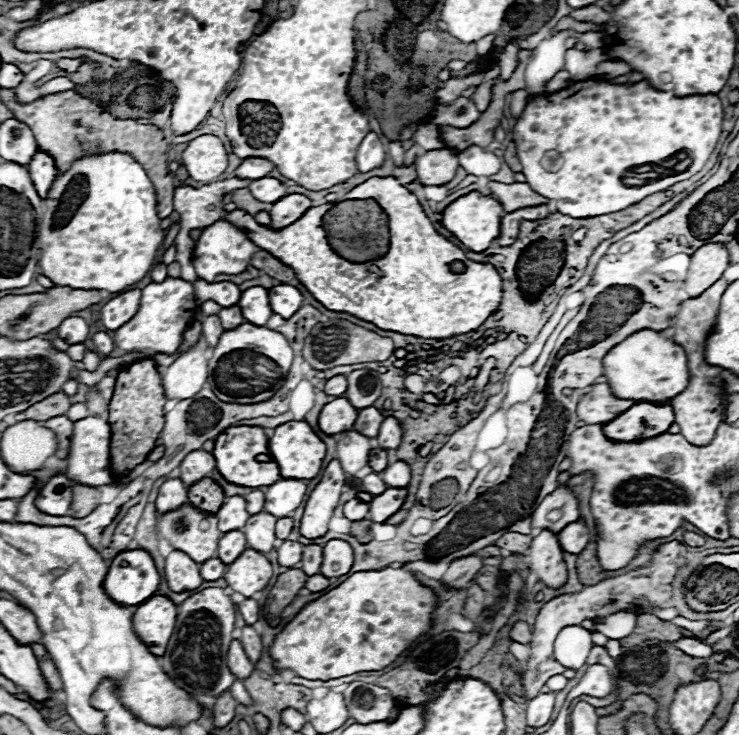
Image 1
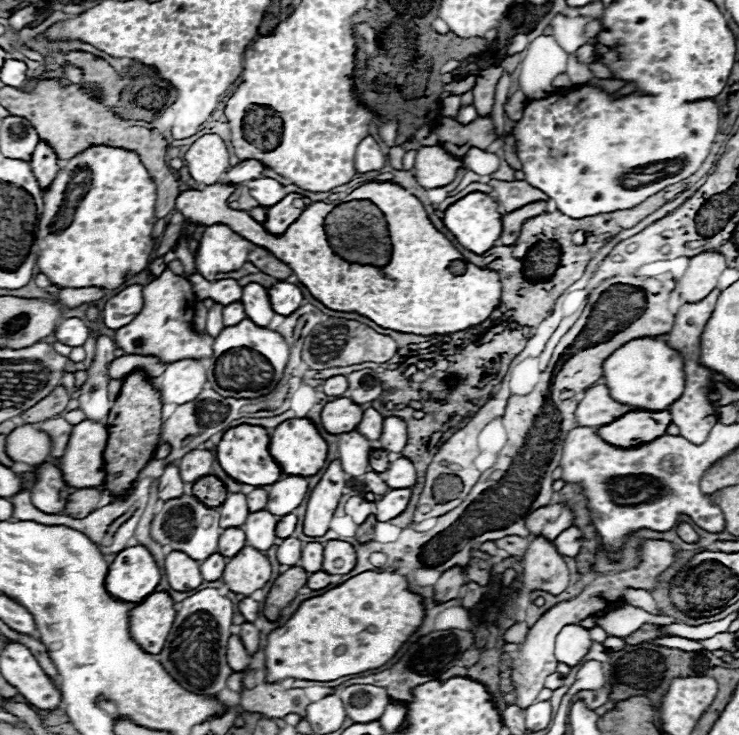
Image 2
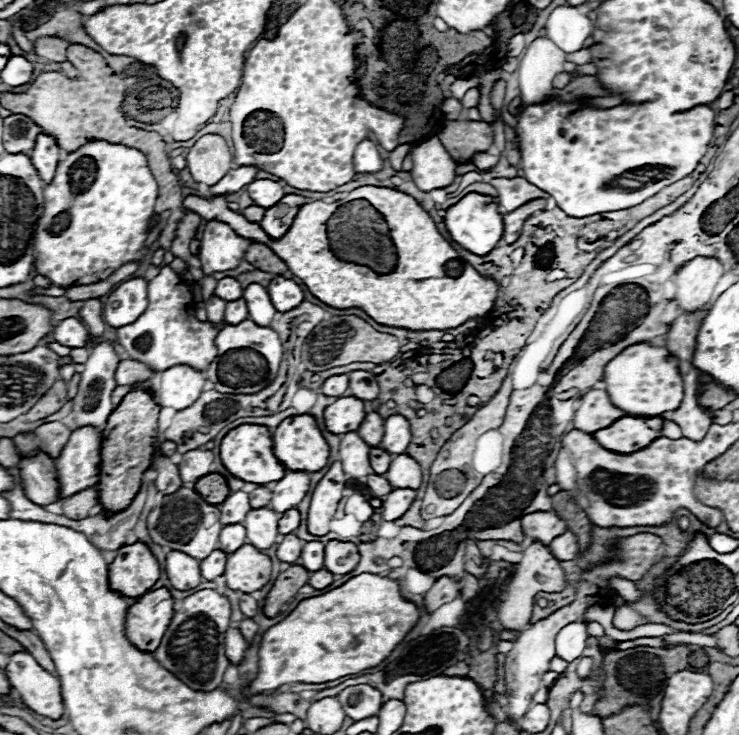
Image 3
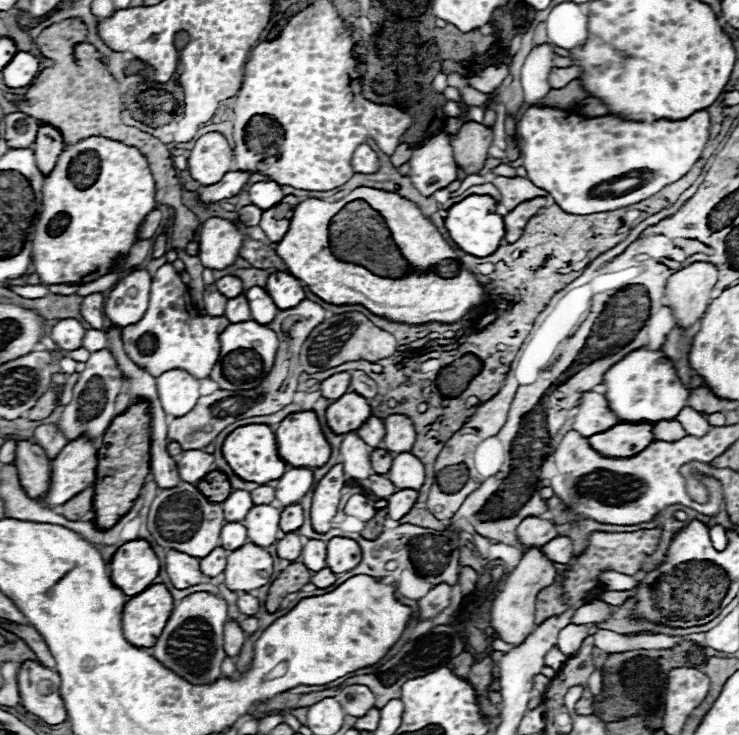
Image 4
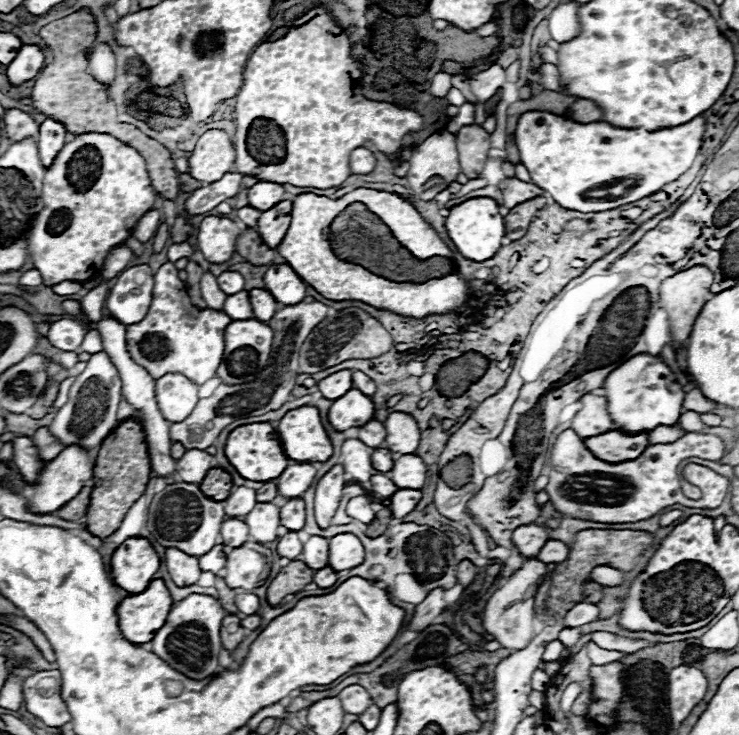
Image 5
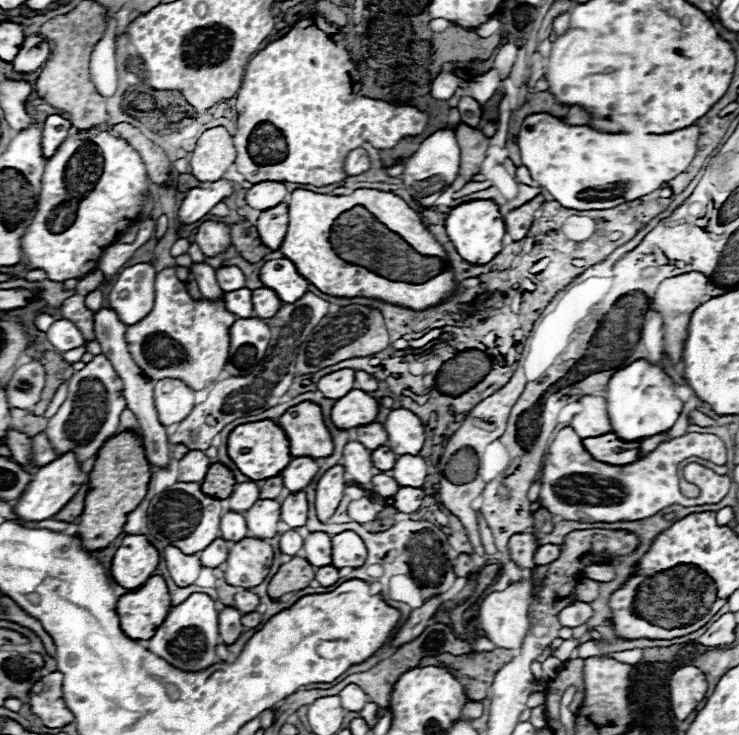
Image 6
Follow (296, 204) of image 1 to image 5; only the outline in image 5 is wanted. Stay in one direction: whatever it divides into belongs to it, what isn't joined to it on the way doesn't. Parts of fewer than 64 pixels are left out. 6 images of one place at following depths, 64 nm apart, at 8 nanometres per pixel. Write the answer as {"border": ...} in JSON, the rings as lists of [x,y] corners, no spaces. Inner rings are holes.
{"border":[[[282,200],[274,208],[264,210],[260,214],[256,226],[262,240],[266,240],[270,248],[276,248],[286,236],[286,230],[290,226],[290,212],[292,212],[292,200]]]}

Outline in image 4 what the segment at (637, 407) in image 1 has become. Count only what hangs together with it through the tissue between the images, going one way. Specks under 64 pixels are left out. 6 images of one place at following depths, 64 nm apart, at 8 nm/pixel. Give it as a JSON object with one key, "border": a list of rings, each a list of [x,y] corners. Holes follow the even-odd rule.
{"border":[[[616,424],[606,432],[598,432],[598,436],[590,436],[588,442],[604,456],[626,458],[642,452],[654,442],[652,428],[654,424]]]}

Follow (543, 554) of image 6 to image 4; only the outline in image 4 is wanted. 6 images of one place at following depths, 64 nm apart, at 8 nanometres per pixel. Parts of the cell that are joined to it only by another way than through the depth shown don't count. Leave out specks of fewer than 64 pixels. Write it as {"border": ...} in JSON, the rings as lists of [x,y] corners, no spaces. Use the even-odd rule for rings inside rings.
{"border":[[[558,536],[542,546],[542,552],[552,560],[560,564],[568,564],[572,560],[572,540],[568,536]]]}

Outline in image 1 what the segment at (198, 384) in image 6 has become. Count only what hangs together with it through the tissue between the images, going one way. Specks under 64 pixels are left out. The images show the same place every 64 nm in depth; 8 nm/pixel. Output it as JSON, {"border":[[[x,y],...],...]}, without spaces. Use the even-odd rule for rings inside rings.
{"border":[[[166,278],[164,282],[148,284],[142,288],[140,306],[138,312],[114,332],[114,344],[120,350],[126,352],[164,352],[172,354],[182,342],[182,334],[188,328],[188,322],[192,320],[192,312],[188,310],[188,296],[194,294],[194,288],[190,282],[184,282],[180,278]]]}

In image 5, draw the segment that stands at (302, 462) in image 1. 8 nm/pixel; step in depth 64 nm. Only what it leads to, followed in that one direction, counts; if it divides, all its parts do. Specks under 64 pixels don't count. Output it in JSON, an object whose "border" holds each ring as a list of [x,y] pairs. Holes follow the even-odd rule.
{"border":[[[302,406],[290,410],[276,426],[282,450],[294,462],[326,462],[332,456],[332,442],[320,422],[318,408]]]}

